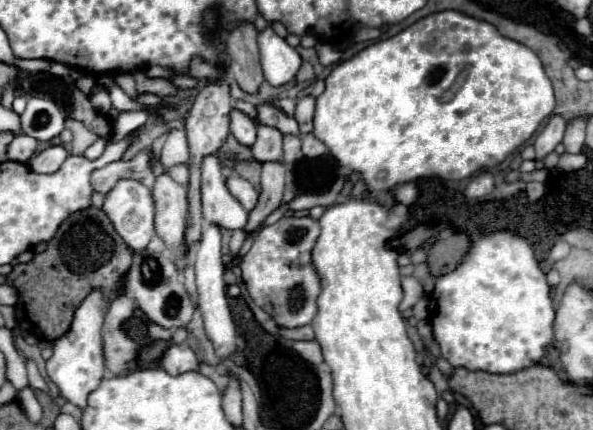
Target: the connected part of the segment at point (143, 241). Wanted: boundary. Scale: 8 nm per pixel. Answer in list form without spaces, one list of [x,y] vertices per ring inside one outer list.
[[[118,180],[116,186],[106,194],[102,210],[112,220],[116,232],[122,236],[132,252],[140,252],[148,246],[154,234],[154,204],[152,192],[140,180]]]

